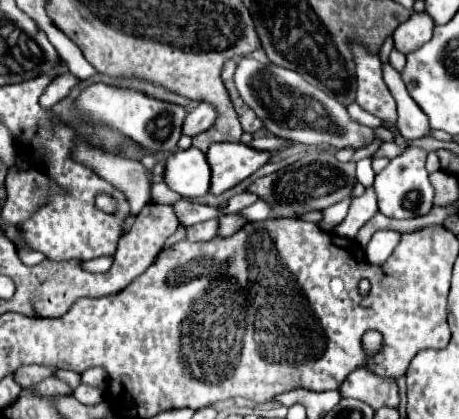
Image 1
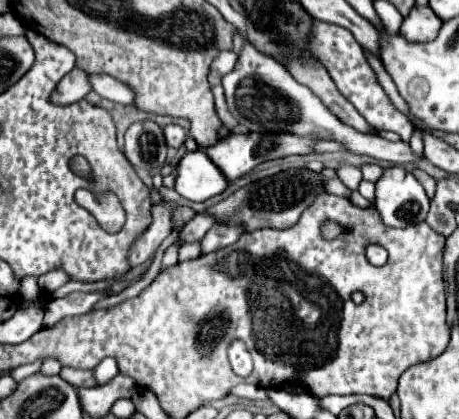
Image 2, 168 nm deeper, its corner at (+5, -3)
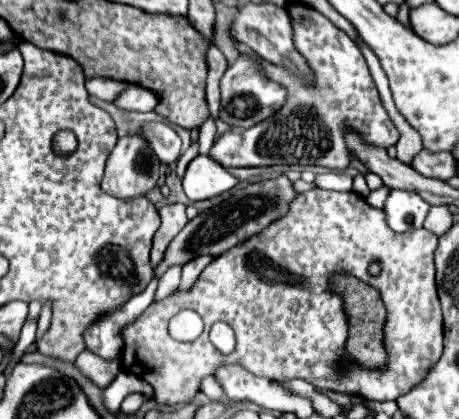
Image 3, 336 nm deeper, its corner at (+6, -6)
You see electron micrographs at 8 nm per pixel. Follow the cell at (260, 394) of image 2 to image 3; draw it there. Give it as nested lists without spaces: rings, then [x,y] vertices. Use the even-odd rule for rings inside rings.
[[[208,376],[208,378],[204,380],[204,384],[202,384],[202,394],[206,394],[210,400],[224,400],[224,398],[226,398],[220,382],[214,380],[214,376]]]

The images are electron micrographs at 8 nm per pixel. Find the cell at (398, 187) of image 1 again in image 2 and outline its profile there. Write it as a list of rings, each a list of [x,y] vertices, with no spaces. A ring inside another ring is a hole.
[[[393,165],[383,171],[383,177],[375,183],[375,187],[375,207],[385,225],[409,227],[425,221],[429,199],[413,173]]]

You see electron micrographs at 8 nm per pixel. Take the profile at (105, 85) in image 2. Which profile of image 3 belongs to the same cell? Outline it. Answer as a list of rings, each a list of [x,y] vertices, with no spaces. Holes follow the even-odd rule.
[[[128,84],[118,98],[114,100],[114,106],[122,110],[134,110],[134,112],[150,112],[156,106],[156,94],[152,94],[146,88],[140,88],[136,84]]]

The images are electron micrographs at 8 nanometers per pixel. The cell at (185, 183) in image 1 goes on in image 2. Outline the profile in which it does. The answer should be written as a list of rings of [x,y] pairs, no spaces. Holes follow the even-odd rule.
[[[201,149],[187,153],[177,167],[175,191],[189,201],[207,201],[223,193],[227,185],[221,169]]]

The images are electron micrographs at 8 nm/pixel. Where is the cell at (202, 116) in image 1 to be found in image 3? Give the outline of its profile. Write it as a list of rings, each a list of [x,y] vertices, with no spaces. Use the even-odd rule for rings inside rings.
[[[150,122],[142,128],[142,136],[164,164],[172,164],[180,156],[180,136],[164,122]]]

